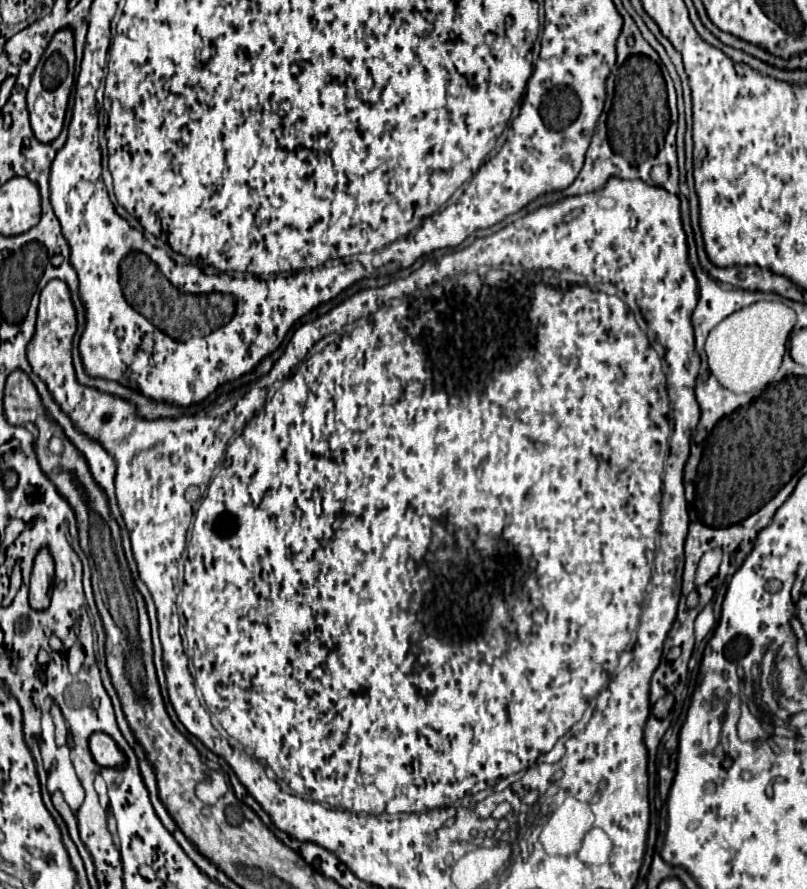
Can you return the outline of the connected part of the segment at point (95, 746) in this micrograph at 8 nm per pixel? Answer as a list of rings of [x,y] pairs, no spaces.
[[[94,733],[90,737],[90,751],[100,767],[118,767],[124,763],[124,753],[106,733]]]

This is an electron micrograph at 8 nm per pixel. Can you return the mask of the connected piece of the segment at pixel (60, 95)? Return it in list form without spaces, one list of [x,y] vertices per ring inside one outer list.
[[[64,27],[64,29],[56,31],[52,41],[48,43],[48,47],[32,75],[30,87],[28,87],[28,111],[30,111],[32,131],[42,143],[54,141],[62,131],[70,89],[74,85],[74,61],[76,61],[74,31],[72,31],[72,27]]]

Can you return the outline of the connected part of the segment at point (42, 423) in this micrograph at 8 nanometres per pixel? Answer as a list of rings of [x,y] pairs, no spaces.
[[[20,369],[12,371],[6,379],[4,415],[10,425],[34,423],[38,427],[40,435],[46,437],[46,441],[48,441],[48,437],[52,437],[52,435],[46,435],[48,427],[56,427],[54,421],[46,415],[34,383]]]

